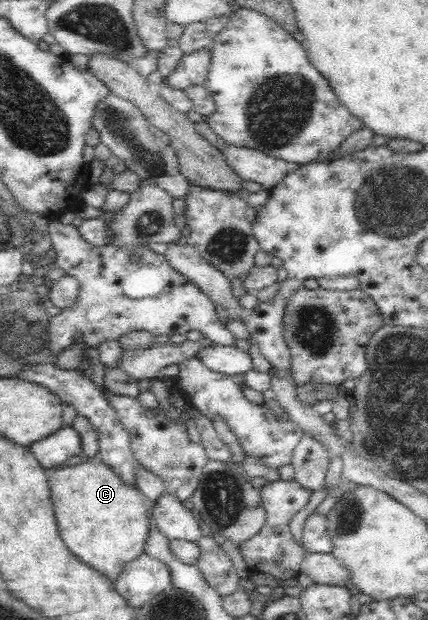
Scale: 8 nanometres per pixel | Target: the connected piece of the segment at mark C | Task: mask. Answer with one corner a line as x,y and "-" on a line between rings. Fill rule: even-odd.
99,456
84,463
57,467
47,482
56,521
66,545
80,557
81,561
90,563
94,569
98,569
115,582
124,565
136,560
144,552
153,523
150,509
153,508
155,501
146,497
135,485
122,480
118,473
99,459

